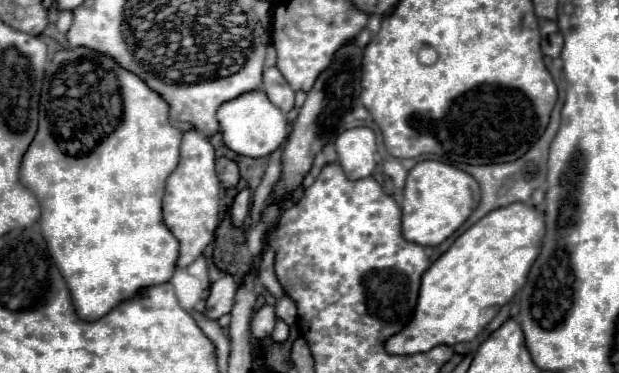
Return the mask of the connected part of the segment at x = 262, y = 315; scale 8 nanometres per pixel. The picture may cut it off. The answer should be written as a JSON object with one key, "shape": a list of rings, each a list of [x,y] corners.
{"shape":[[[264,305],[260,307],[254,317],[252,317],[252,335],[256,339],[264,339],[264,337],[270,337],[272,329],[274,329],[274,323],[276,323],[276,311],[272,305]]]}

